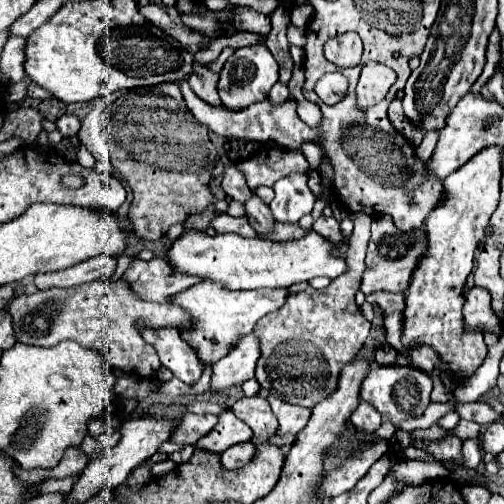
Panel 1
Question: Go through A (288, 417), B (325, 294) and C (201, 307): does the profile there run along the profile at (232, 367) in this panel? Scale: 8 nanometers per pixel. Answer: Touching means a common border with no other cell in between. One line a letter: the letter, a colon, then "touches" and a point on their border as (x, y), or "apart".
A: apart
B: touches (259, 352)
C: touches (232, 347)

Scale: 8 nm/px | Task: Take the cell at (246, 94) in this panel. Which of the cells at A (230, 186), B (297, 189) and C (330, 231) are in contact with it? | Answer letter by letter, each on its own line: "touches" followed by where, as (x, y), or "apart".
A: apart
B: apart
C: apart

